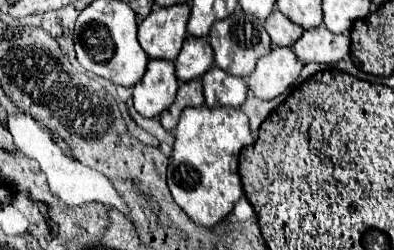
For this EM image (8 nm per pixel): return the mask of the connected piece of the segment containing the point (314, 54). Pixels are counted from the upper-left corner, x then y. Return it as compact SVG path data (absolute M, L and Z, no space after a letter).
M317 26L303 32L303 36L293 44L293 52L303 64L315 62L333 66L351 52L351 38L333 34L325 26Z

